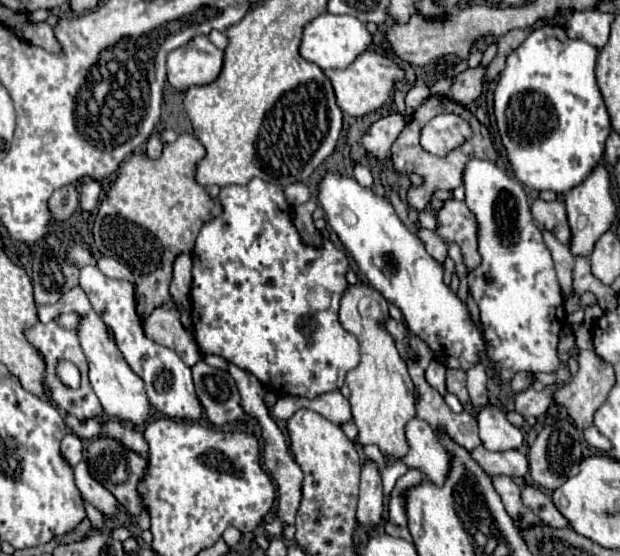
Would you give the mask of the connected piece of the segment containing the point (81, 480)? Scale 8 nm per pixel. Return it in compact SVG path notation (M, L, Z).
M82 458L74 466L74 480L76 480L76 486L84 500L88 500L94 508L98 508L108 518L112 518L116 514L116 498L100 482L96 482L92 478L92 474L88 472L86 458Z

